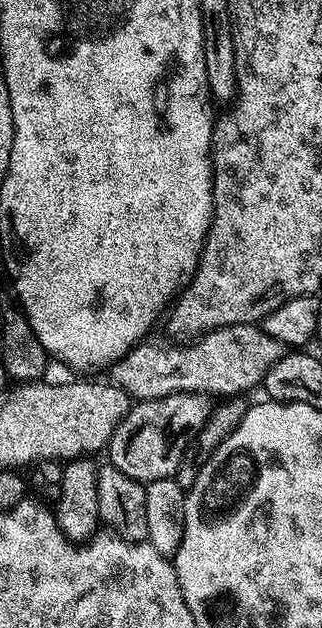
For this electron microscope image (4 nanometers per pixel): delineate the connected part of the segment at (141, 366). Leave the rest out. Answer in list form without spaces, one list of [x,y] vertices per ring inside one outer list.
[[[239,323],[219,327],[187,345],[156,348],[141,342],[112,364],[111,382],[132,397],[173,395],[179,391],[199,391],[212,397],[240,397],[251,387],[259,388],[266,373],[286,353],[284,344],[265,333],[263,326]]]

